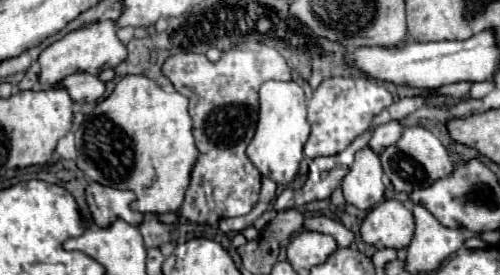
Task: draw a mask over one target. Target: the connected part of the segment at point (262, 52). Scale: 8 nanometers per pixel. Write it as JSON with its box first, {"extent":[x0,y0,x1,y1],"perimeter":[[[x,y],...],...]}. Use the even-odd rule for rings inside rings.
{"extent":[157,40,291,224],"perimeter":[[[245,40],[223,50],[217,62],[211,62],[205,54],[175,54],[165,60],[163,76],[191,100],[189,112],[199,154],[185,202],[175,214],[157,214],[157,220],[175,224],[183,216],[191,224],[217,224],[221,218],[249,214],[261,190],[261,172],[245,154],[257,124],[257,90],[267,80],[291,80],[289,64],[275,48]]]}

